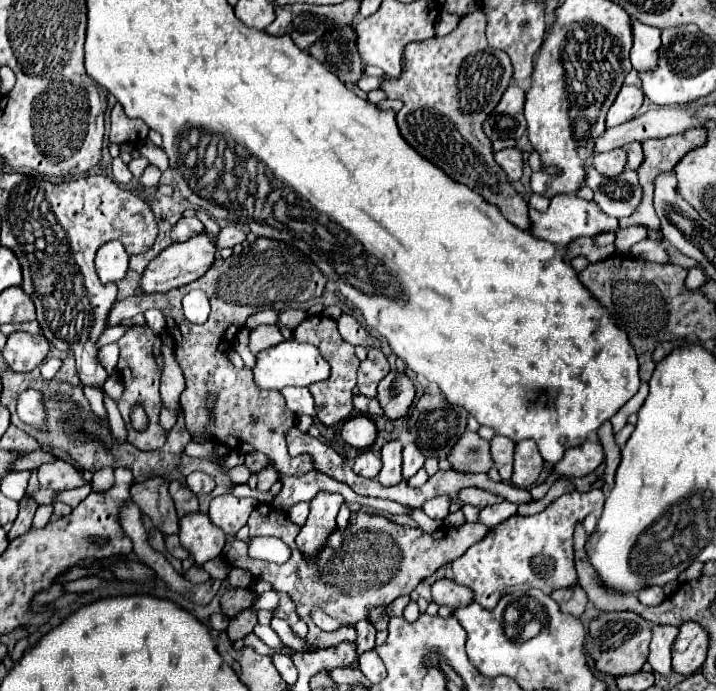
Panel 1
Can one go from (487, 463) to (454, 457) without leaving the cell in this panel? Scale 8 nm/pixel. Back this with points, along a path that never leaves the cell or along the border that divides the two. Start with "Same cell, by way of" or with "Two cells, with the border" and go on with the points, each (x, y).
Same cell, by way of (470, 463)

